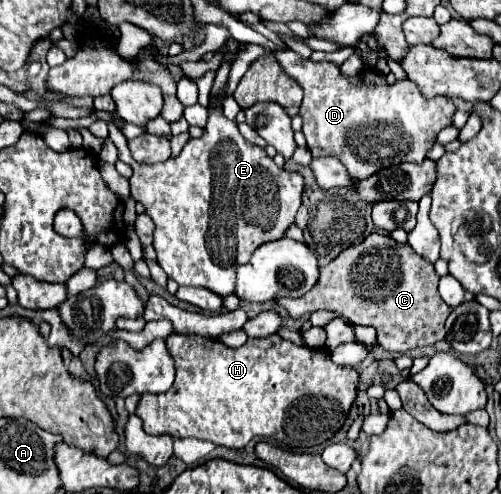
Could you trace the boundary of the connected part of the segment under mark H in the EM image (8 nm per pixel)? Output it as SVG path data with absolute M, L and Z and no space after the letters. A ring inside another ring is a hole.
M172 334L170 338L166 338L166 344L170 348L170 354L174 356L176 362L176 380L172 384L172 388L164 394L144 394L136 414L142 418L144 422L144 432L150 436L162 436L168 434L172 438L198 438L198 440L208 440L216 446L226 446L226 448L244 448L254 436L262 436L262 438L274 438L282 444L288 444L290 448L310 448L316 444L322 444L326 440L330 440L344 424L344 412L348 418L348 412L352 408L352 404L356 402L358 396L358 384L360 384L360 374L358 370L350 368L350 366L338 366L332 362L330 358L330 350L326 346L310 350L310 348L302 348L296 346L290 340L282 340L278 334L272 336L264 336L264 338L248 338L244 346L240 348L230 348L226 344L222 344L220 340L214 338L204 338L200 334Z

